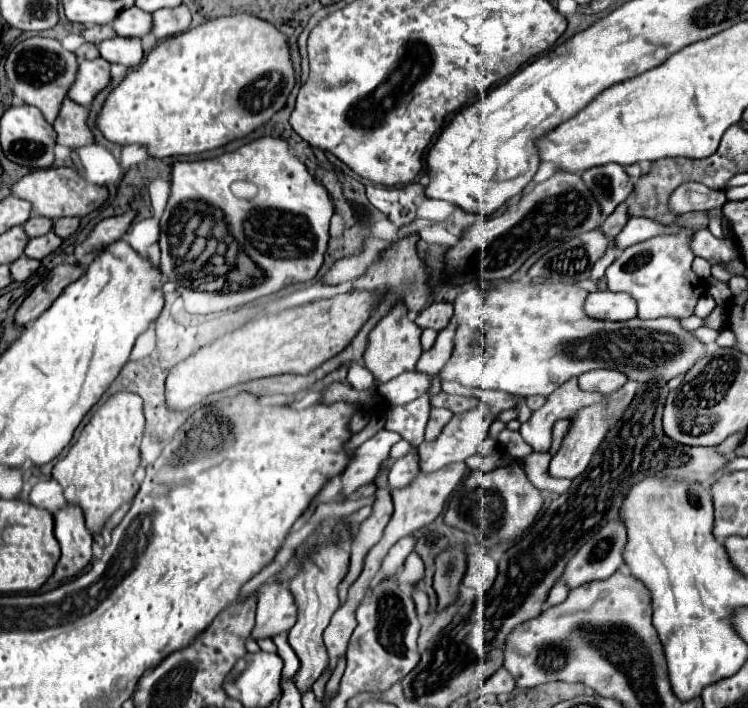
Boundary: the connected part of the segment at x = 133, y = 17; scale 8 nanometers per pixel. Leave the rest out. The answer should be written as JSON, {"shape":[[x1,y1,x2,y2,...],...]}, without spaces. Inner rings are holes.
{"shape":[[130,7,114,19,112,27,120,37,144,37,152,31,152,15,138,7]]}

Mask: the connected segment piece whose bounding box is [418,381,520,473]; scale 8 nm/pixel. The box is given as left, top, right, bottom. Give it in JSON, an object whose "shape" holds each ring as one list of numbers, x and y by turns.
{"shape":[[444,381,442,383,442,391,444,393,452,393,452,395,464,395,464,397,478,397,480,399,480,405,476,409,470,409,462,415,454,415,450,419,450,423,440,431,440,435,434,439,434,441,424,441,418,451,420,451,420,465,424,467,426,473,432,473,432,471,438,471,442,469,444,465,450,465,450,463,456,463,456,461,464,461,468,459,470,455,476,453,476,447,478,443,488,435,488,429,492,425,492,421,496,419,496,415,500,415,502,411,506,409,514,409,518,407,520,399,516,395,510,395,510,393,502,393,502,391,486,391,486,389,478,389,478,387,464,387,456,381]]}

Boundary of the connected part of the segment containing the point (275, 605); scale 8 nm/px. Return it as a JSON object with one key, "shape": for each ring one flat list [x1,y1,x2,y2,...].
{"shape":[[268,581,258,589,258,611,252,639,288,633,296,623,296,605,288,587]]}

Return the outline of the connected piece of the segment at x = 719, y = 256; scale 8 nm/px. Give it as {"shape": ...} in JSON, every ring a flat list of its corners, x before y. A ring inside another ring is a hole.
{"shape":[[700,229,690,239,690,249,696,257,702,257,716,263,732,261,732,241,730,239,716,239,708,229]]}

